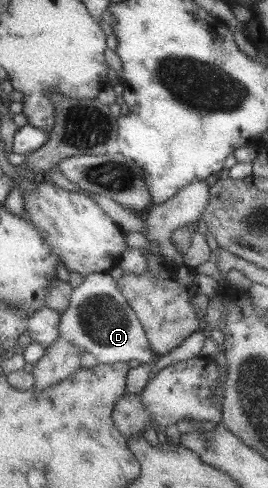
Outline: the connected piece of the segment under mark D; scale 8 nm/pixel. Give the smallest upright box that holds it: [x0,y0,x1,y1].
[58,272,156,364]

